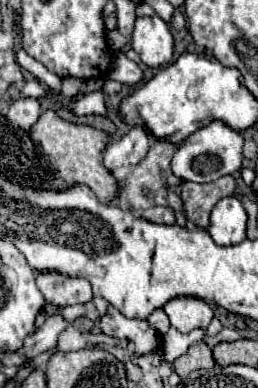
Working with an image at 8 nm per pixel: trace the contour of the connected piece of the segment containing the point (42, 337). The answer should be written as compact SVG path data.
M55 313L51 317L47 317L47 321L33 333L25 339L23 343L23 353L27 355L27 359L33 359L35 355L43 353L43 351L49 351L49 349L55 349L55 343L57 343L57 337L61 335L61 331L67 329L67 321L63 319L61 313Z

